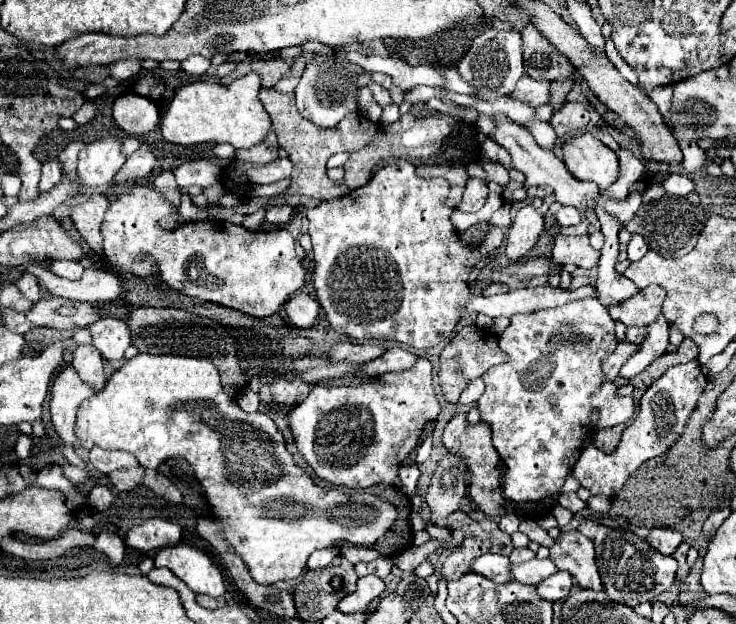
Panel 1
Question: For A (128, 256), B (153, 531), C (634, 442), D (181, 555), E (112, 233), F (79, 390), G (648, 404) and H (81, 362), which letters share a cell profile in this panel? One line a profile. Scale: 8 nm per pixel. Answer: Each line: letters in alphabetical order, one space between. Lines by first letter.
A E
B
C G
D
F
H

